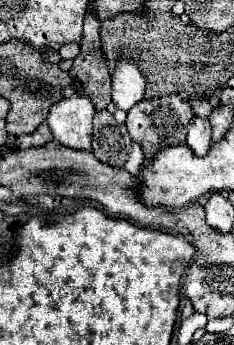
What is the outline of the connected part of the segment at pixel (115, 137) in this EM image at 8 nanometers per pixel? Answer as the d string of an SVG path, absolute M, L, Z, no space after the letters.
M106 109L96 111L94 115L94 141L92 153L106 165L122 167L128 159L132 139L124 125L116 123L112 113Z

